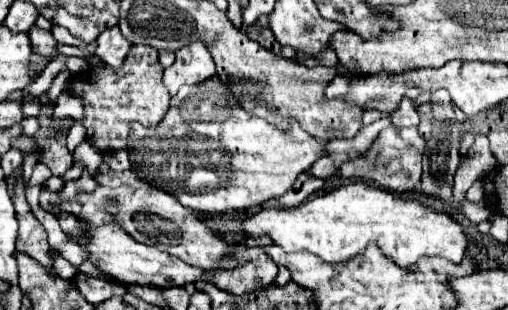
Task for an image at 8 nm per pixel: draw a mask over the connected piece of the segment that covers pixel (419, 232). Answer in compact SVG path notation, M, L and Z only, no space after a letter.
M365 182L341 186L295 208L263 208L257 214L249 214L241 222L241 228L247 238L269 236L273 244L281 246L285 252L307 250L329 264L349 262L349 258L361 254L369 244L377 244L379 250L399 266L413 266L429 256L459 264L467 248L461 226L451 220L449 214L433 212L415 200L395 196Z

